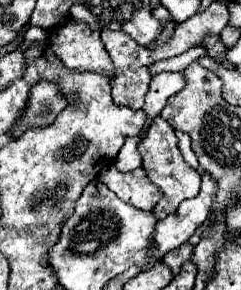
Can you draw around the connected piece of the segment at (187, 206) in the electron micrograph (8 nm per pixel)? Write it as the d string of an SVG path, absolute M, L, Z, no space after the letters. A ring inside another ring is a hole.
M202 175L202 189L198 197L182 201L174 215L168 215L156 223L156 231L148 247L152 251L152 259L162 259L168 251L180 247L194 235L196 227L200 227L200 223L204 223L210 215L214 193L216 181L210 175Z

